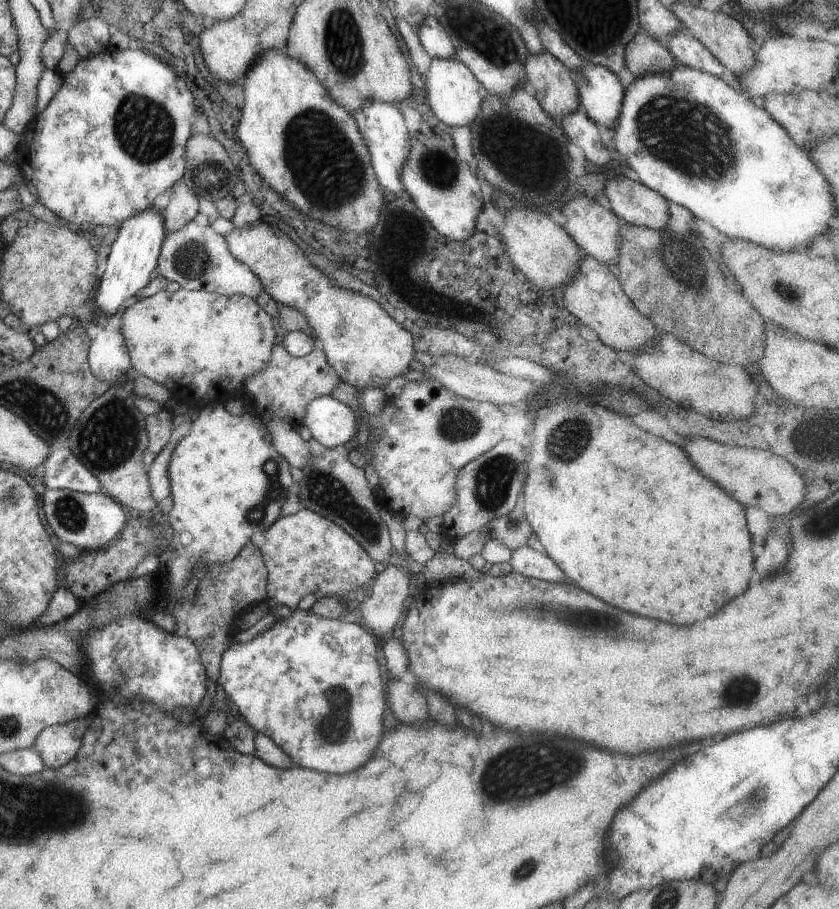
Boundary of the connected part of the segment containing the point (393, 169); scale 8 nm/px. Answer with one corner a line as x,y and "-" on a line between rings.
369,102
367,106
359,108
357,112
352,114
353,120
361,134
361,138
367,146
367,152
369,152
369,158
371,160
371,167
373,174
375,174
375,180
383,192
389,190
391,194
397,194
397,192
406,192
405,188
401,186
399,182
399,168
403,166
407,154
409,154
409,134
403,123
403,117
399,113
394,104
383,104
383,102

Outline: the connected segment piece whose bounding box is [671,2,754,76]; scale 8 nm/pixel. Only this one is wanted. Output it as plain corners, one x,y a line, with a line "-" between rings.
673,2
671,12
679,20
685,32
699,40
713,54
713,57
733,75
738,76
740,73
745,73
754,64
754,53
749,46
752,39
737,20
721,12
707,11
697,5
697,2
690,2
690,4

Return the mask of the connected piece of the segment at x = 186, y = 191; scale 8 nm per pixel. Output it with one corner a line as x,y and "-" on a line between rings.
183,181
175,186
163,211
163,228
167,234
185,226
197,214
197,196

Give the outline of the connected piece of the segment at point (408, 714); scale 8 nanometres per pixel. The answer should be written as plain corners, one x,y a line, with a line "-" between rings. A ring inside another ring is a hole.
406,677
388,680
387,708
397,723
419,724
427,716
427,702
417,687

